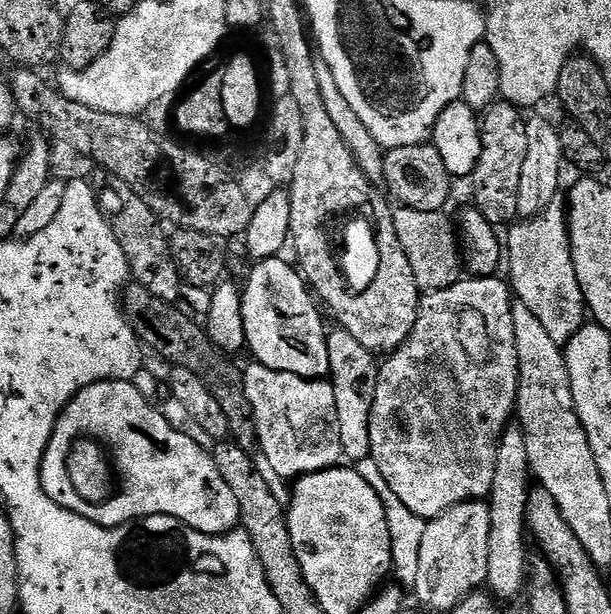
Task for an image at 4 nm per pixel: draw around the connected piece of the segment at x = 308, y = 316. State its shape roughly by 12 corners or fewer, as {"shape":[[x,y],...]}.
{"shape":[[259,261],[242,289],[259,365],[330,371],[327,326],[301,272]]}

